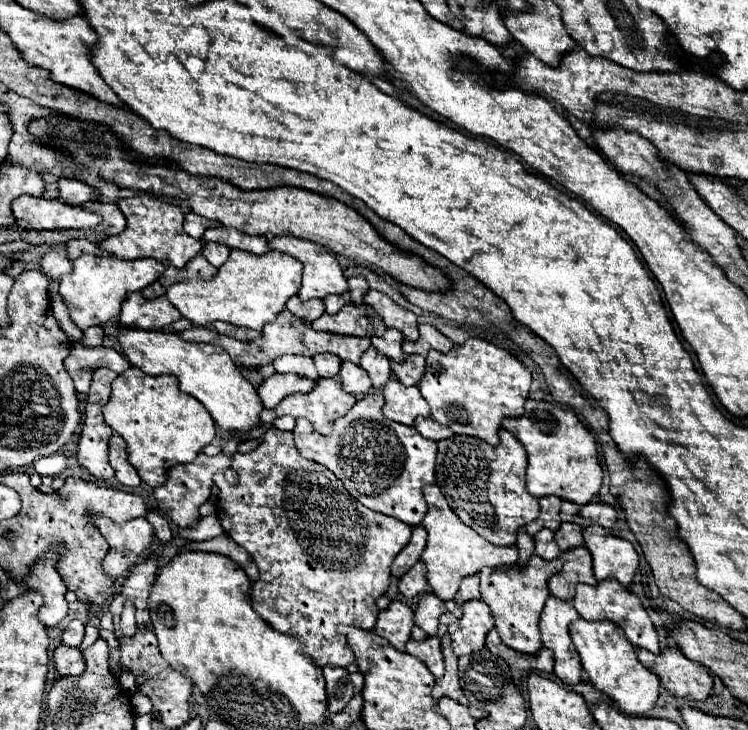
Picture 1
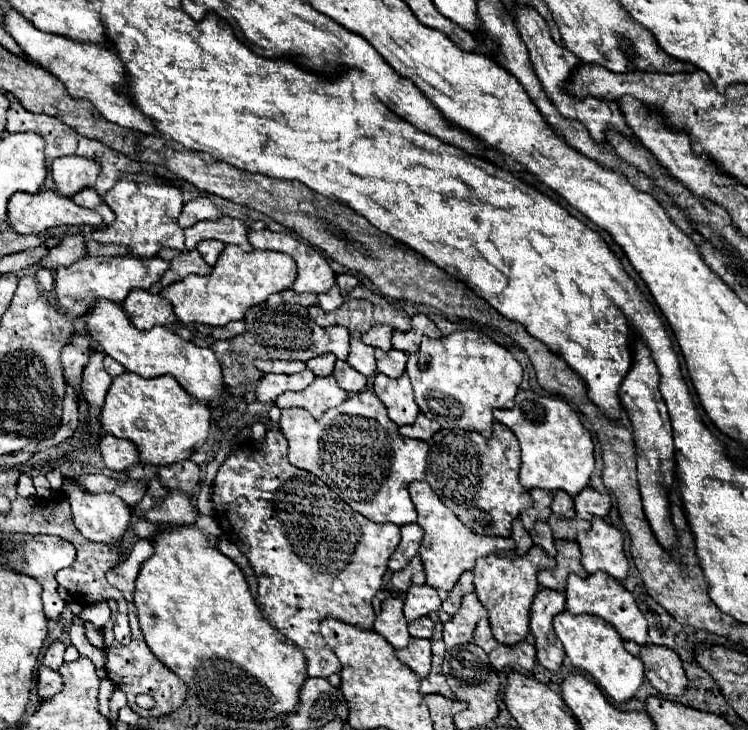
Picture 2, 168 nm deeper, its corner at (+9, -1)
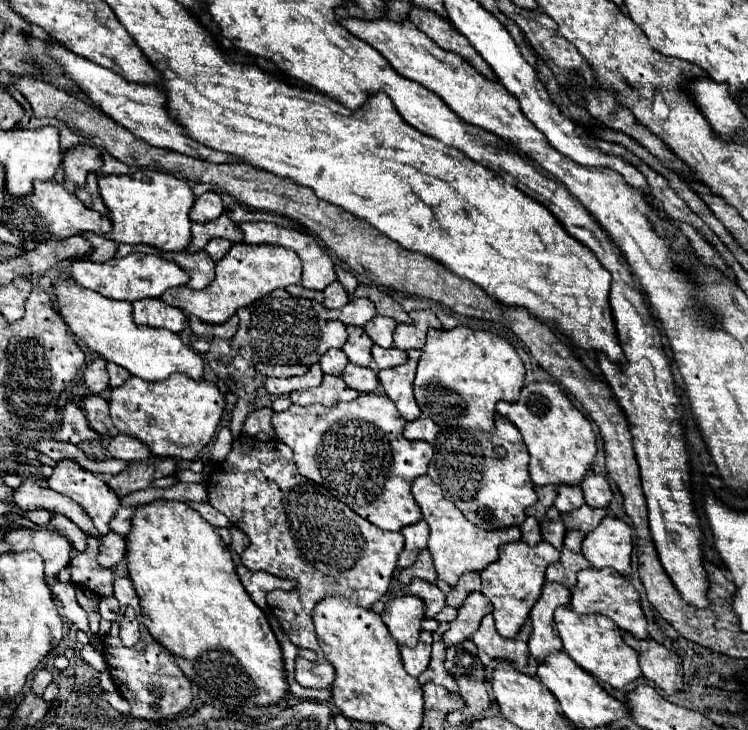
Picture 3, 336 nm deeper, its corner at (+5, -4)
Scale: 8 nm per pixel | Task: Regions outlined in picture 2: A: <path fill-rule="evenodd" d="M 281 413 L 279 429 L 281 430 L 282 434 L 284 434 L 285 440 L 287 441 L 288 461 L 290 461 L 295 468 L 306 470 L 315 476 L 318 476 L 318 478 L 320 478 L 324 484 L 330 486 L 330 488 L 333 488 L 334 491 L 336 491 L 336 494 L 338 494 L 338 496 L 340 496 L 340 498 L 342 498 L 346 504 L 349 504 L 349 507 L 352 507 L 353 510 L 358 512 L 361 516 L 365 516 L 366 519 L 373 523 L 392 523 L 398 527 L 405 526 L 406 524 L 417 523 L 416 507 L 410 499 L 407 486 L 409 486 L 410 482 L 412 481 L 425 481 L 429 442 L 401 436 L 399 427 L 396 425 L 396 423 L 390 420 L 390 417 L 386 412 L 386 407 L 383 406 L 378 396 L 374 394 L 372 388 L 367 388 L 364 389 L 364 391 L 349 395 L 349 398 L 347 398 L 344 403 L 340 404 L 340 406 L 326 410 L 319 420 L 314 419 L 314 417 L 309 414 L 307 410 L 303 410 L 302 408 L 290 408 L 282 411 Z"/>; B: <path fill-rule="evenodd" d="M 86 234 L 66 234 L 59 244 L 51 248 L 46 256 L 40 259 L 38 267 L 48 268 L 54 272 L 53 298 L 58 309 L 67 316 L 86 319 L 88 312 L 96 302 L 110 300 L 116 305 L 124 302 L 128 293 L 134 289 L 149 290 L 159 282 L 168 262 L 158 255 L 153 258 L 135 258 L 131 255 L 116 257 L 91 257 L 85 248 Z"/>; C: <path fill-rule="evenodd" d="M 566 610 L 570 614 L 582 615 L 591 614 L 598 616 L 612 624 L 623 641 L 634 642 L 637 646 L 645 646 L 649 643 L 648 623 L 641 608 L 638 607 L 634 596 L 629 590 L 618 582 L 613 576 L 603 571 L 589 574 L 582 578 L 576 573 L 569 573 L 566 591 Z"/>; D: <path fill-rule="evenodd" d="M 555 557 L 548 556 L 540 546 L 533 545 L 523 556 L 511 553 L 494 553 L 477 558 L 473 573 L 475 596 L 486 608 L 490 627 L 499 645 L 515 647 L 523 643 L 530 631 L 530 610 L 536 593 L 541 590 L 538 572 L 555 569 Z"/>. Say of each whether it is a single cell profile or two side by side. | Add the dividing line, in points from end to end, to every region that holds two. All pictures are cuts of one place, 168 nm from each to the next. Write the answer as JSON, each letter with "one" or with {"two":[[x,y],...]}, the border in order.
{"A":"one","B":{"two":[[87,255],[80,257],[67,266],[61,265],[54,272]]},"C":"one","D":"one"}

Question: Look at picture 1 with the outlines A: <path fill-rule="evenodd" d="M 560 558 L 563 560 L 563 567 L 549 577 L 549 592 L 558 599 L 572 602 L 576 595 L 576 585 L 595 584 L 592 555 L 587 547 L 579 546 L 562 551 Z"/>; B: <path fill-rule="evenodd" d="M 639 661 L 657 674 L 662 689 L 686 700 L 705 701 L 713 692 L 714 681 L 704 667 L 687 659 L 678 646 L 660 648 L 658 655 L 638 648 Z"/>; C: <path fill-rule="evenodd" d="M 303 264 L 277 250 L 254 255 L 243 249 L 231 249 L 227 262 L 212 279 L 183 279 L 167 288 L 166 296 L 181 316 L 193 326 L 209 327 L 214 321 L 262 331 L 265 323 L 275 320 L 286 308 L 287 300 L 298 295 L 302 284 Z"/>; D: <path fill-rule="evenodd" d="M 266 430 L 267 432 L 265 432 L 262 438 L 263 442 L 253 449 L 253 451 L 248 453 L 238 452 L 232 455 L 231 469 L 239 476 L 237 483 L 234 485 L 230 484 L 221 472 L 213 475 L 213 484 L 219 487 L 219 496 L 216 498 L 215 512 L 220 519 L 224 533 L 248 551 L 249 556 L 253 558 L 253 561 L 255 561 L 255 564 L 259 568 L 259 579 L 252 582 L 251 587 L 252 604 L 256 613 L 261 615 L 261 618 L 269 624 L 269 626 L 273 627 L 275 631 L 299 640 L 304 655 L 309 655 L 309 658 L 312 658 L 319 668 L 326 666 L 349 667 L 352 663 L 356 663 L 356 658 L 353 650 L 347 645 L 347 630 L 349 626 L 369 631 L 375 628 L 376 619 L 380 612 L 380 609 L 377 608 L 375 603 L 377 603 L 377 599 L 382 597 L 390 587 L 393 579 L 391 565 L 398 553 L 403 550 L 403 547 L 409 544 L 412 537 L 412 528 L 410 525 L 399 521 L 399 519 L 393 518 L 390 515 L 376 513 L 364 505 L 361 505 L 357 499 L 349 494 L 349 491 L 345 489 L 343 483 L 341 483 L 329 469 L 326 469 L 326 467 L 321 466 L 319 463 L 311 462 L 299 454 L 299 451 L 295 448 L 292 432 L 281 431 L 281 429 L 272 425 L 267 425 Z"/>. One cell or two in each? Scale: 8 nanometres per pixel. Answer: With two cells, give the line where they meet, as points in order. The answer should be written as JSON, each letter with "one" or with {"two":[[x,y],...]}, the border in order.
{"A":"one","B":"one","C":"one","D":"one"}

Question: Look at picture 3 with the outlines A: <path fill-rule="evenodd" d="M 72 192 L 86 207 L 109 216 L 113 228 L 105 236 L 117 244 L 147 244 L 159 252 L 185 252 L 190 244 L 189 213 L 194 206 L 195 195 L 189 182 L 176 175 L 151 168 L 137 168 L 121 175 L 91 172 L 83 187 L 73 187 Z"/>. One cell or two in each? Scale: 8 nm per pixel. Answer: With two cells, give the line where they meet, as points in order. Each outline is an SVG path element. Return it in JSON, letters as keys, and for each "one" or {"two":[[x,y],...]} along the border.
{"A":{"two":[[98,175],[97,188],[101,200],[106,207],[107,214]]}}

